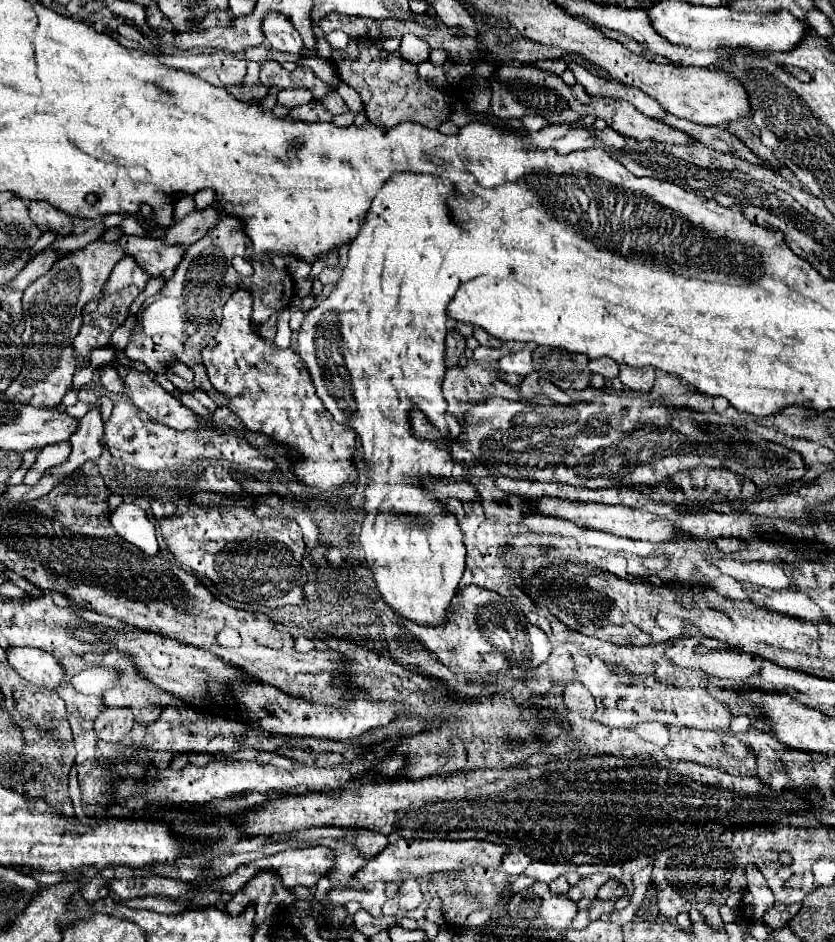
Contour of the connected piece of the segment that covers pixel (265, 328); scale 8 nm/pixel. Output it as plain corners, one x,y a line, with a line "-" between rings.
271,316
265,324
261,324
259,334
263,334
263,336
265,336
265,340
273,340
273,338
275,338
275,334
277,334
277,318
275,318
275,316

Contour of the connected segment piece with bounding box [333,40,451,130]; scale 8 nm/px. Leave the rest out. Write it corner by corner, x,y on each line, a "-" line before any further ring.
349,40
347,50
333,50
333,62
339,78
359,92
369,122
379,128
393,128
401,122
415,122
437,130
451,114
449,98
443,96
433,84
421,80
417,76
417,66
405,62
399,52
381,52
381,42

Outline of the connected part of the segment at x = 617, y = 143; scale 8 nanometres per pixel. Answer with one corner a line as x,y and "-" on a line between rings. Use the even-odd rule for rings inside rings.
611,128
597,130
597,132
595,132
595,138
597,138
599,142
603,142
605,146
609,146
609,148
617,148
617,150
621,150
621,148
625,146
625,138
619,136
617,132
613,132

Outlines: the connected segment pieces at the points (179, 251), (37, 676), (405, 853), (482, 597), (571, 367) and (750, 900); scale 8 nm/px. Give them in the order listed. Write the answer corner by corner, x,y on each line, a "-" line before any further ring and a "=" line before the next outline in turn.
121,236
119,244
153,276
175,270
185,254
185,246
167,246
161,238
151,236
=
13,646
7,652
7,660
11,660
11,666
29,682
57,690
59,686
65,684
67,672
63,664
49,652
41,648
31,648
31,646
=
399,838
395,844
389,844
377,856
373,856
367,866
363,866
355,878
363,886
371,886
373,882
385,884
403,884
409,876
429,876
435,872
447,872
461,864
481,864
481,866
499,866
507,848
501,844
491,844
483,840
405,840
=
467,586
451,604
451,620
447,628
419,628
405,622
409,632
451,670
469,674
505,674
521,678
543,664
551,652
545,632
525,620
517,604
493,590
=
537,346
533,350
533,366
535,370
553,382
555,386
569,390
581,390
589,386
589,376
591,370
587,368
587,356
569,352
563,348
547,348
547,346
=
753,864
747,865
746,877
747,888
743,890
743,902
741,902
743,916
749,922
763,922
767,908
771,908
771,904
775,904
775,896
769,890
763,874

